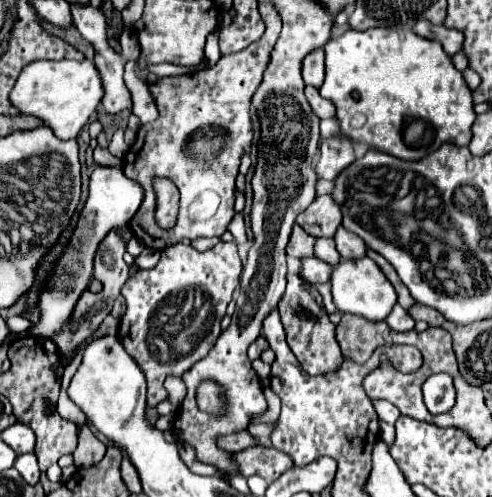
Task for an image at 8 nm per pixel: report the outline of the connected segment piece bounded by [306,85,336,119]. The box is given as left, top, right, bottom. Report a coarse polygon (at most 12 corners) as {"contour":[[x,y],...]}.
{"contour":[[306,87],[306,99],[320,119],[334,117],[336,107],[318,89]]}

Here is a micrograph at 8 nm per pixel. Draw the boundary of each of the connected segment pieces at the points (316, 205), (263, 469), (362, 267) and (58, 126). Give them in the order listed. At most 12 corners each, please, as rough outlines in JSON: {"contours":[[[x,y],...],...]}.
{"contours":[[[330,195],[316,197],[296,223],[316,239],[334,237],[342,221]],[[264,445],[234,453],[244,477],[274,481],[294,467]],[[368,257],[332,271],[340,313],[384,321],[394,287]],[[34,61],[10,97],[60,139],[104,97],[94,61]]]}

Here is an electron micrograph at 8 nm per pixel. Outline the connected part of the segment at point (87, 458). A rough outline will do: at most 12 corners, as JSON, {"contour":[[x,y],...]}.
{"contour":[[88,425],[78,427],[74,465],[88,469],[106,453]]}

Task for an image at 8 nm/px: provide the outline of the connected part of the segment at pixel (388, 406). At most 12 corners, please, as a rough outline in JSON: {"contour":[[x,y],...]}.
{"contour":[[372,401],[378,417],[390,425],[398,421],[400,411],[392,403]]}

